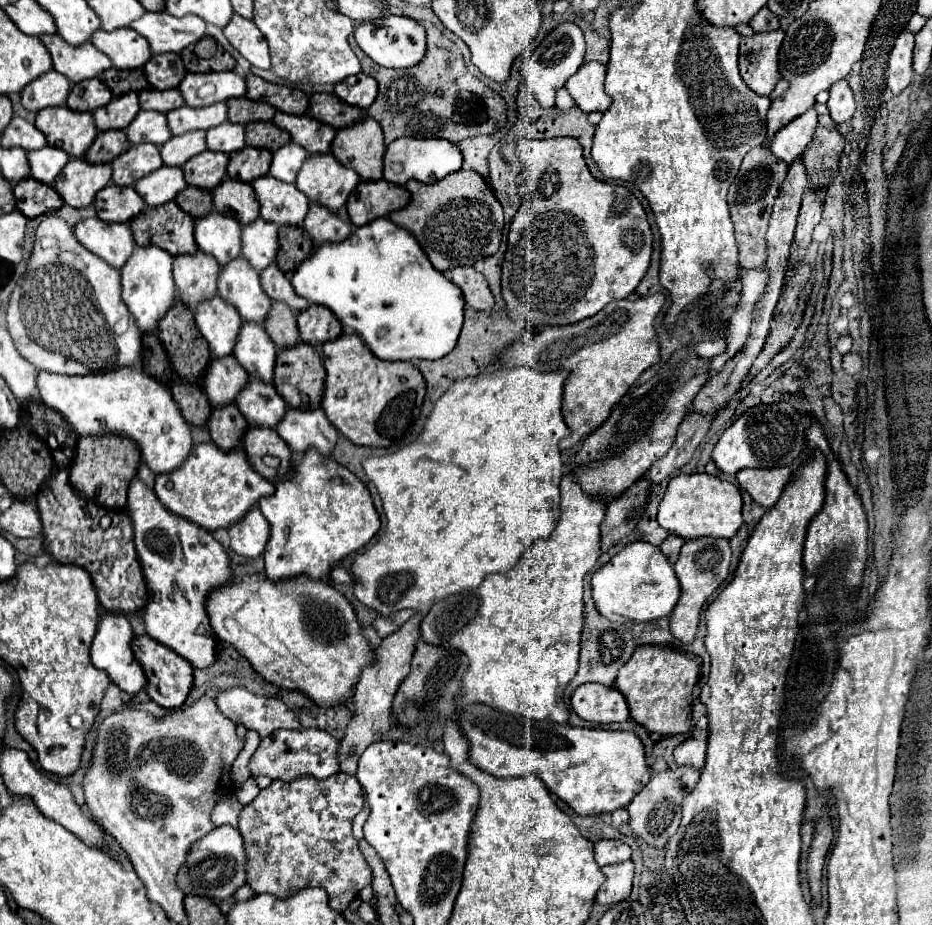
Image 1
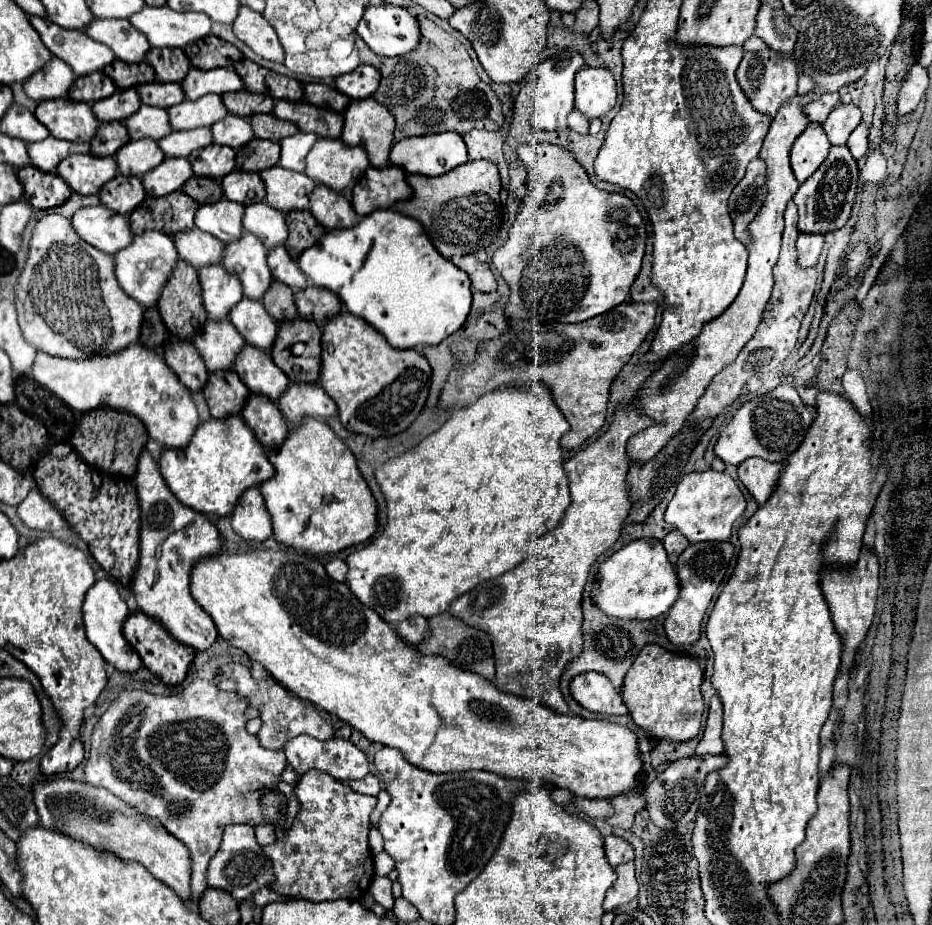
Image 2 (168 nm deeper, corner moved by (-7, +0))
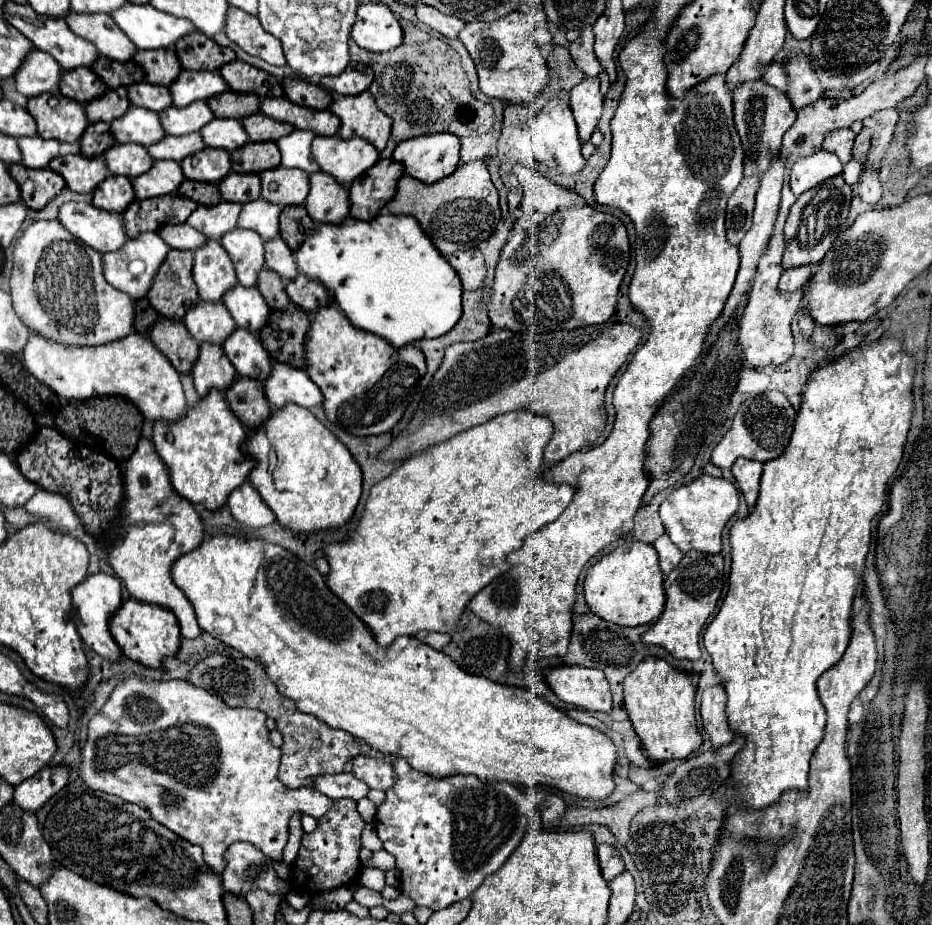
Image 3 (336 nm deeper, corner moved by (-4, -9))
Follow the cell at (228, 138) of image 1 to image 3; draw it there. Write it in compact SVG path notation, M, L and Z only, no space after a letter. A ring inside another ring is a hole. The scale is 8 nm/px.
M213 118L207 126L203 126L203 130L199 134L201 134L205 146L225 148L229 152L233 152L235 148L249 142L245 128L235 118Z

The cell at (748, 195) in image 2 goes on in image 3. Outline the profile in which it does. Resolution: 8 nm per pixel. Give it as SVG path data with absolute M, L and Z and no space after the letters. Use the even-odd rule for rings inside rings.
M749 176L743 178L733 196L727 202L727 216L725 216L725 228L727 228L727 240L731 244L739 244L741 238L751 228L753 208L755 208L755 194L759 188L759 178Z

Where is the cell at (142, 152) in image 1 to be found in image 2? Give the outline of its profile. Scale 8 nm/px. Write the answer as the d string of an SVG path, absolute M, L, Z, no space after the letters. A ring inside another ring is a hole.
M138 139L126 143L116 153L116 163L122 175L142 177L150 169L158 167L164 161L164 153L154 139Z

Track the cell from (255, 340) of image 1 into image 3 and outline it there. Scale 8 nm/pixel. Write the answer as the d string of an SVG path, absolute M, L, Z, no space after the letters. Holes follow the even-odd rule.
M239 284L233 286L223 296L223 304L229 308L235 324L241 328L257 332L267 322L269 306L255 286L251 290L247 290L245 286L239 286Z

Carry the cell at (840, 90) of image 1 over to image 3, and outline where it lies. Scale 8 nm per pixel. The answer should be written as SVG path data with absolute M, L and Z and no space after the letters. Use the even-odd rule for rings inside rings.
M843 128L843 130L837 130L833 134L829 134L823 142L823 148L827 148L829 152L837 154L839 160L843 164L847 164L851 160L851 150L853 150L853 142L855 142L855 134L853 130L849 128Z

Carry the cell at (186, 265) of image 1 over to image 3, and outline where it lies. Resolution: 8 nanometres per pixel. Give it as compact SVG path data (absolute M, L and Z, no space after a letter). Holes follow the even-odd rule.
M183 222L179 226L163 226L163 230L159 230L159 236L167 242L167 246L187 248L187 250L195 250L207 240L205 234L201 234L199 230L195 230L187 222Z

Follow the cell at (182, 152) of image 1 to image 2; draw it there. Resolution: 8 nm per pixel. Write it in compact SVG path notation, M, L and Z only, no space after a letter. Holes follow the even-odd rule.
M198 127L190 131L172 131L158 141L158 147L166 157L188 157L194 149L202 149L212 143L212 131L208 127Z

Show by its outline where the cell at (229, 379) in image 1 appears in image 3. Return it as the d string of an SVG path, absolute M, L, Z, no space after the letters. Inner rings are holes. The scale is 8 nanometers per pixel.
M199 300L199 304L187 310L187 314L183 316L183 324L189 328L197 344L223 344L223 340L235 330L235 322L223 302Z

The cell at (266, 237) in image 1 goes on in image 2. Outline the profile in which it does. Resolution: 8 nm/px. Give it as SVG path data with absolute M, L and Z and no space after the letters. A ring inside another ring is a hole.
M266 201L248 205L242 225L244 231L254 233L262 241L262 245L266 245L268 251L278 245L284 245L288 237L284 215L278 209L272 209Z

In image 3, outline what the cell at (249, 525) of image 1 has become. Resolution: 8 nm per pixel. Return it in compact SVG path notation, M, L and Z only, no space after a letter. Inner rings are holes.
M249 480L243 482L239 490L233 490L229 494L227 506L231 508L235 520L247 528L261 528L275 520L275 514L269 510L269 506L265 506L263 498Z

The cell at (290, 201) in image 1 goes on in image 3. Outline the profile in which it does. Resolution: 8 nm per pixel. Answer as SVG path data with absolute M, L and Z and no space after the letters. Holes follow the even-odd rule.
M271 168L259 174L261 198L273 204L303 204L309 194L309 174L299 168Z

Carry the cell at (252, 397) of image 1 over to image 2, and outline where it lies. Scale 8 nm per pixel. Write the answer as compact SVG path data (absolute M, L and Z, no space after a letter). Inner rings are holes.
M250 345L236 357L234 371L252 395L264 395L274 403L290 385L288 377L274 365L272 357Z

